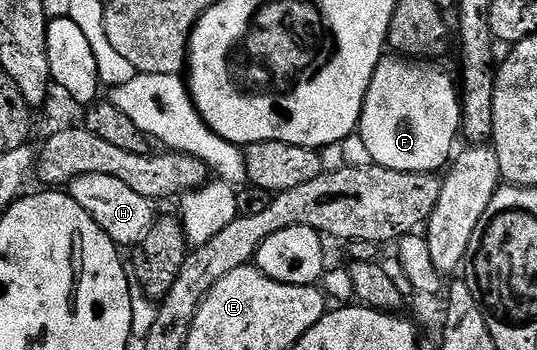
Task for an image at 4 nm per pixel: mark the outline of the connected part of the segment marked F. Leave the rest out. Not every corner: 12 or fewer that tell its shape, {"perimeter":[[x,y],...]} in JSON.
{"perimeter":[[378,62],[358,125],[373,164],[436,174],[462,132],[458,84]]}

